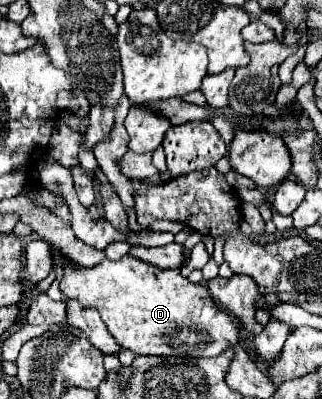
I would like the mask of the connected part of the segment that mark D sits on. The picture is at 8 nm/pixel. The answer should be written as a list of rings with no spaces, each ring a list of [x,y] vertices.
[[[125,255],[121,257],[119,261],[111,261],[111,259],[103,259],[99,265],[95,267],[85,267],[85,265],[79,265],[75,261],[69,261],[69,259],[63,259],[61,261],[61,269],[63,269],[63,281],[61,281],[61,293],[67,297],[67,299],[77,299],[83,307],[93,307],[99,311],[101,319],[107,323],[107,329],[109,333],[117,339],[117,343],[123,347],[123,349],[129,349],[133,351],[135,355],[175,355],[175,357],[215,357],[219,353],[223,353],[231,343],[237,343],[239,339],[239,325],[237,325],[237,319],[231,317],[229,313],[221,311],[215,307],[207,287],[203,283],[191,283],[187,277],[181,275],[179,269],[173,269],[173,271],[165,271],[165,269],[159,269],[159,267],[153,267],[149,263],[141,263],[141,259],[131,259],[131,255]]]

